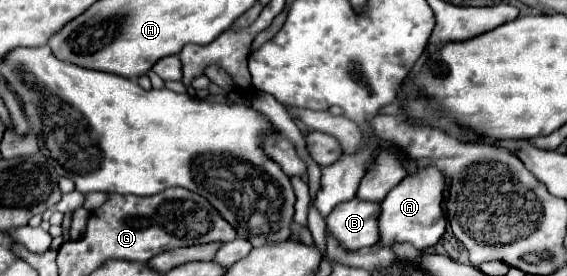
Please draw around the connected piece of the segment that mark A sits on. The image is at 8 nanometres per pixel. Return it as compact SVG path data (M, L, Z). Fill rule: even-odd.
M423 167L417 173L407 175L399 185L395 185L389 195L381 203L379 229L381 229L381 245L393 243L411 243L417 249L427 249L435 245L445 233L447 219L441 209L443 201L445 175L437 167Z

